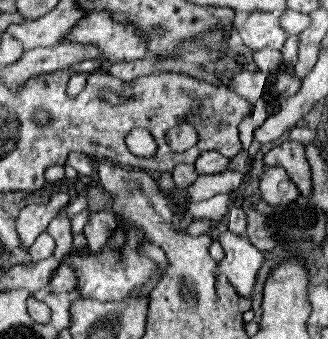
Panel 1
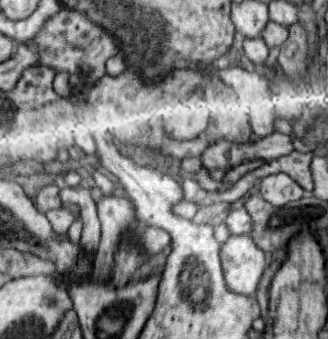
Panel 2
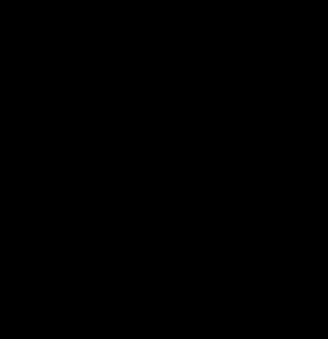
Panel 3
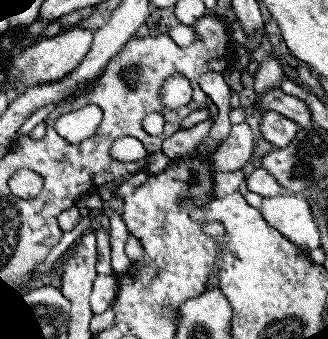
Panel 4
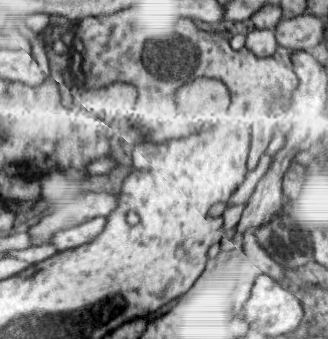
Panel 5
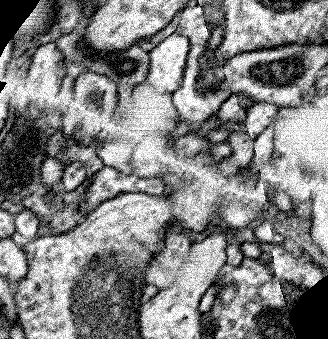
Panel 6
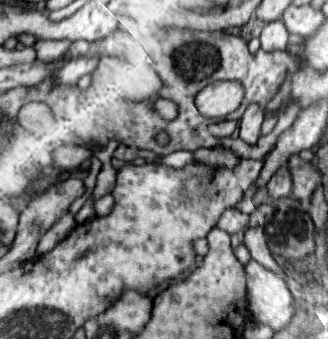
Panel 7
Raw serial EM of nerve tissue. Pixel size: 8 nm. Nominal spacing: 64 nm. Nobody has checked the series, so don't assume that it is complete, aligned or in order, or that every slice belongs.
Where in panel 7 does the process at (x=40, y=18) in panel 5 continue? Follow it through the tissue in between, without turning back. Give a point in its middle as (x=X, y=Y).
(x=53, y=51)

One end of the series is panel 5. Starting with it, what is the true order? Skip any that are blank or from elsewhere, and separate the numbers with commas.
5, 7, 4, 1, 2, 6

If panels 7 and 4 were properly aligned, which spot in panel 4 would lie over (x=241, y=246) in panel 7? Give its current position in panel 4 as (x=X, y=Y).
(x=257, y=195)

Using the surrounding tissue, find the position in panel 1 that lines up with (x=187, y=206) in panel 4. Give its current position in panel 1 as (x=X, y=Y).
(x=161, y=223)

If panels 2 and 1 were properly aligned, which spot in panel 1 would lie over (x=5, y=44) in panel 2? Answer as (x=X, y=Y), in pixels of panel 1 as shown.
(x=15, y=48)

